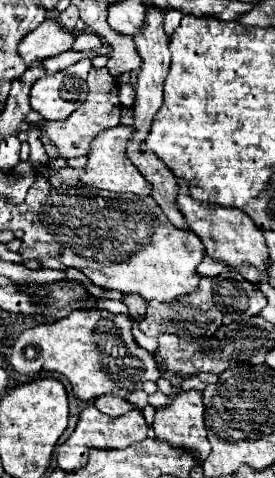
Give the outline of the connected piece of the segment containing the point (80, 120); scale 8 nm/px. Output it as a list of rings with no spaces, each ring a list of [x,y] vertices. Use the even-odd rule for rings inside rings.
[[[92,68],[89,71],[87,80],[88,85],[95,85],[89,88],[86,108],[78,108],[76,112],[72,112],[66,120],[62,122],[44,122],[44,126],[40,128],[42,134],[48,134],[52,144],[58,148],[60,158],[72,158],[72,156],[86,156],[90,152],[90,142],[106,128],[118,126],[120,124],[120,100],[118,100],[118,82],[106,72],[106,68]]]

